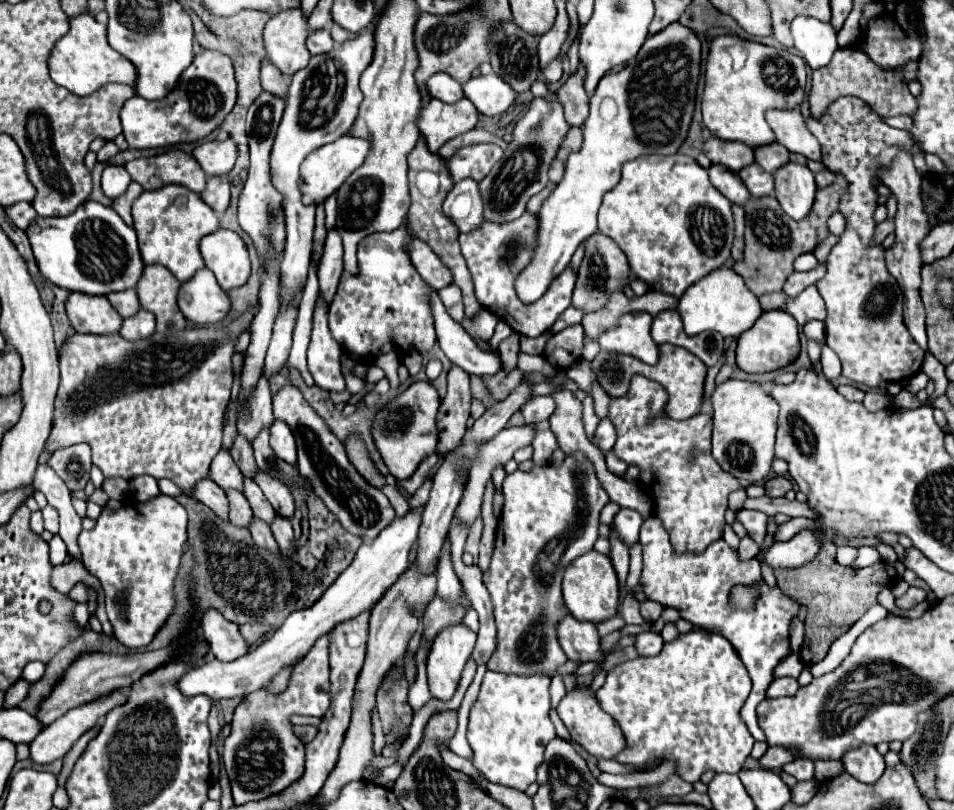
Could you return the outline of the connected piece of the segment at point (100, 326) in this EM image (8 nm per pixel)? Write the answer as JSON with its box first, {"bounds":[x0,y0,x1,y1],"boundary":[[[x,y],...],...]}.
{"bounds":[66,292,122,334],"boundary":[[[70,292],[66,300],[66,314],[80,334],[112,334],[122,326],[122,316],[112,308],[106,296],[86,296]]]}

